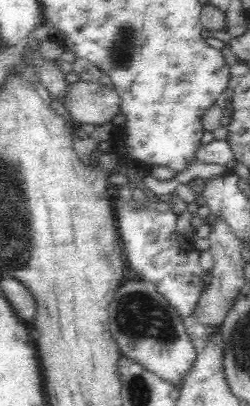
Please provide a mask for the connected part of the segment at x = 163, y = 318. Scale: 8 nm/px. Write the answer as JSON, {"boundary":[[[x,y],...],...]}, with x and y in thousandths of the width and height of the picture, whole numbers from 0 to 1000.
{"boundary":[[[512,682],[464,714],[432,764],[432,808],[484,879],[608,916],[680,953],[728,958],[800,869],[752,823],[752,783],[712,771],[712,761],[680,749],[672,732],[632,719],[612,695],[520,690]]]}

